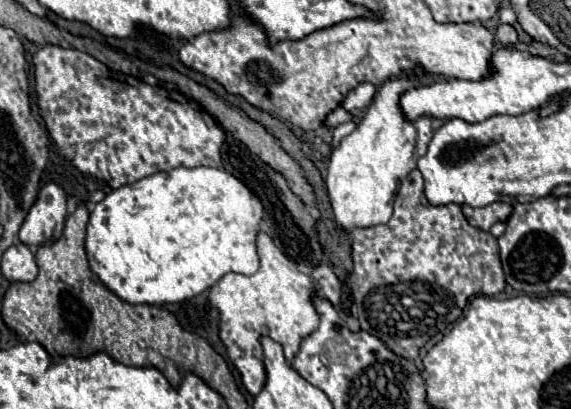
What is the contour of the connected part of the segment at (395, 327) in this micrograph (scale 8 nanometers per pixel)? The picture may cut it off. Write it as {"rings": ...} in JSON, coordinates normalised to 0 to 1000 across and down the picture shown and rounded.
{"rings":[[[720,416],[702,445],[685,538],[653,557],[618,557],[615,582],[618,665],[608,680],[608,699],[615,709],[615,738],[632,807],[660,822],[706,875],[730,875],[734,856],[755,822],[776,812],[807,773],[811,743],[825,724],[867,724],[888,699],[870,616],[870,582],[842,557],[828,557],[814,538],[804,499],[755,504],[751,489],[744,489],[741,430],[734,416]]]}

